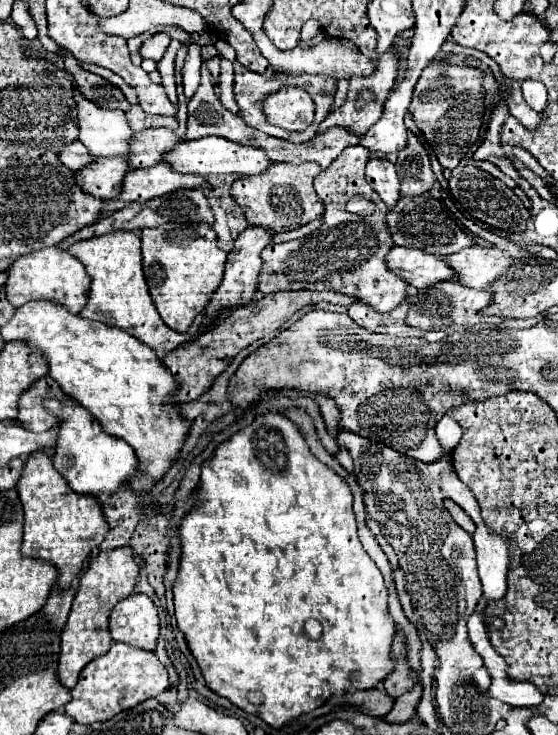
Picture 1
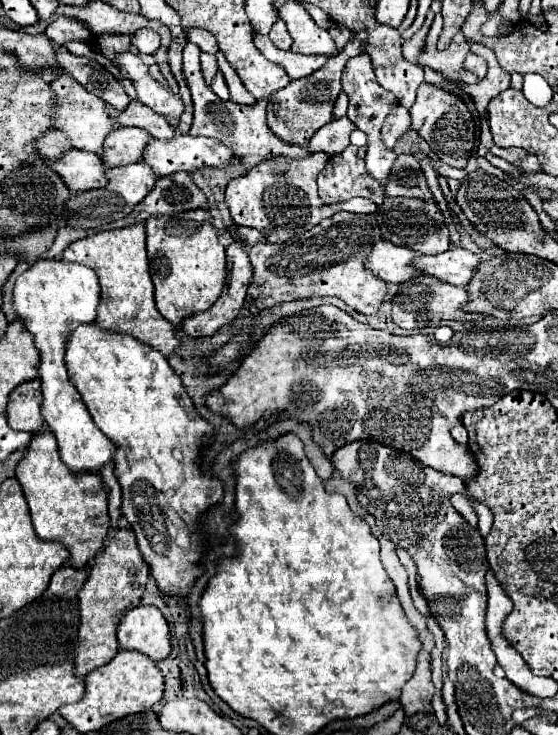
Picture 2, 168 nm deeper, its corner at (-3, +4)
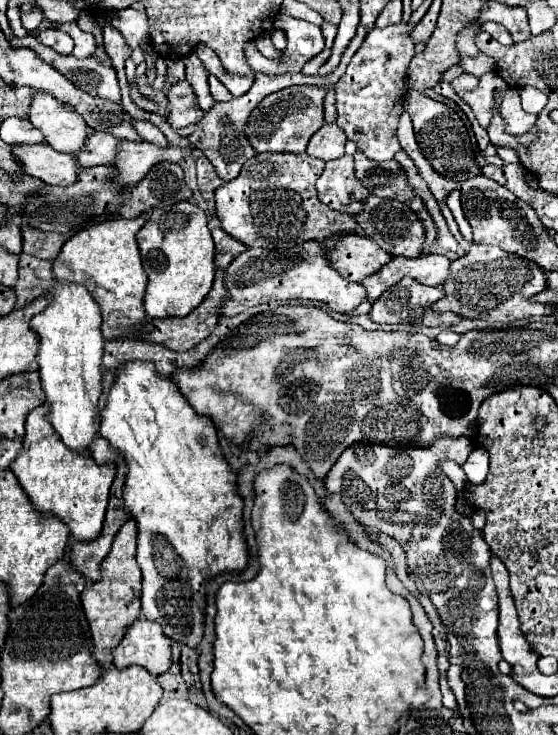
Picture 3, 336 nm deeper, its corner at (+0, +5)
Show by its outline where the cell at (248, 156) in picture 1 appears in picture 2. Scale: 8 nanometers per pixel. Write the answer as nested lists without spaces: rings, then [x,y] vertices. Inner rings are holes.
[[[175,135],[169,141],[159,141],[159,139],[151,139],[145,149],[143,149],[143,163],[147,163],[155,175],[165,177],[169,173],[177,173],[177,171],[187,171],[191,173],[193,169],[201,169],[201,167],[225,167],[229,163],[235,163],[235,157],[229,153],[229,147],[221,145],[221,141],[211,139],[211,137],[191,137],[191,135]]]

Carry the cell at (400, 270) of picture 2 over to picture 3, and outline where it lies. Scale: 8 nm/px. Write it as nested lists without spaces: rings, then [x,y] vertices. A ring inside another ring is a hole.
[[[358,234],[344,236],[328,254],[332,266],[352,282],[362,282],[366,276],[380,272],[380,268],[392,260],[392,256],[374,240]]]

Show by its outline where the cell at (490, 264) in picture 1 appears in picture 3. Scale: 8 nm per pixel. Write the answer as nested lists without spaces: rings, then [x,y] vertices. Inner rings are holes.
[[[426,254],[418,258],[392,258],[386,268],[368,276],[362,286],[368,290],[368,300],[376,300],[384,290],[402,280],[404,276],[412,276],[426,286],[442,286],[450,274],[450,258],[444,254]]]

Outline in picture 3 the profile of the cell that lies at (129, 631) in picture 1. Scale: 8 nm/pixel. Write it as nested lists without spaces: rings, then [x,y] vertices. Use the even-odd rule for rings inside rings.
[[[146,618],[134,620],[112,652],[114,666],[126,668],[130,664],[138,664],[154,676],[164,674],[170,668],[170,654],[172,640],[162,632],[158,622]]]

